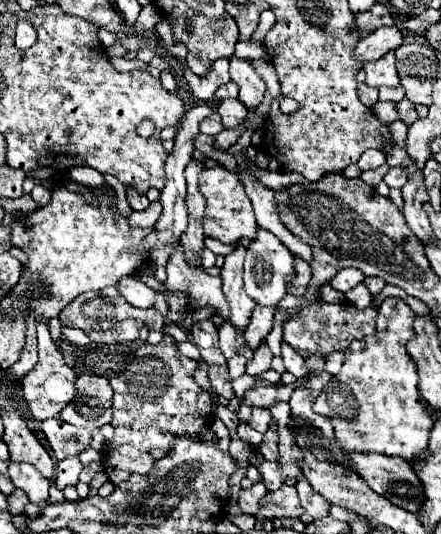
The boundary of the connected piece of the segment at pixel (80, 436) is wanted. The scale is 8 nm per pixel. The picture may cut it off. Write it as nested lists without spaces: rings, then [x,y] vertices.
[[[56,417],[42,421],[40,429],[58,461],[62,461],[66,457],[78,457],[84,449],[88,449],[90,439],[92,439],[88,429],[74,427]]]

